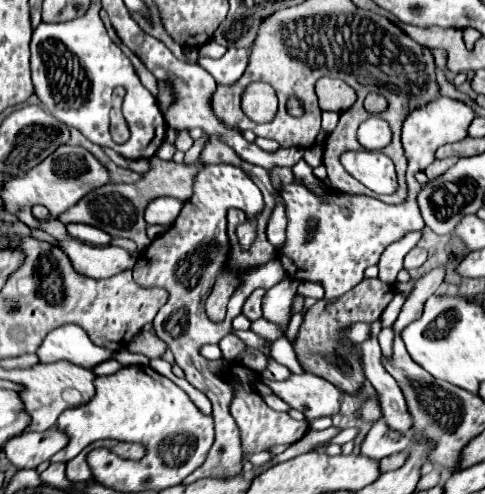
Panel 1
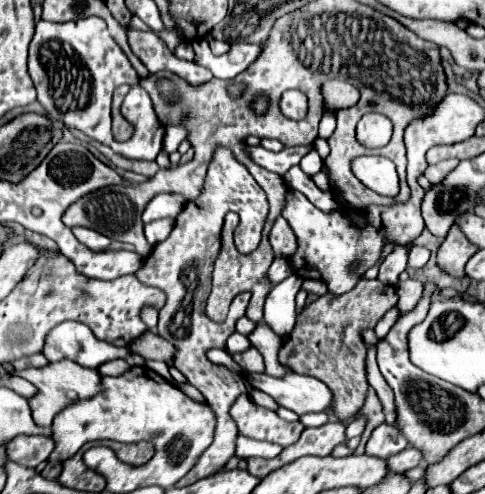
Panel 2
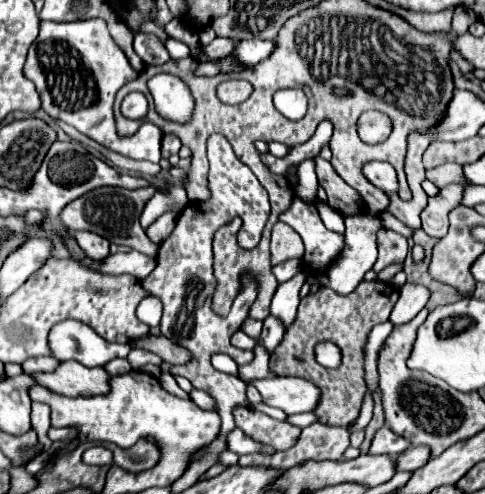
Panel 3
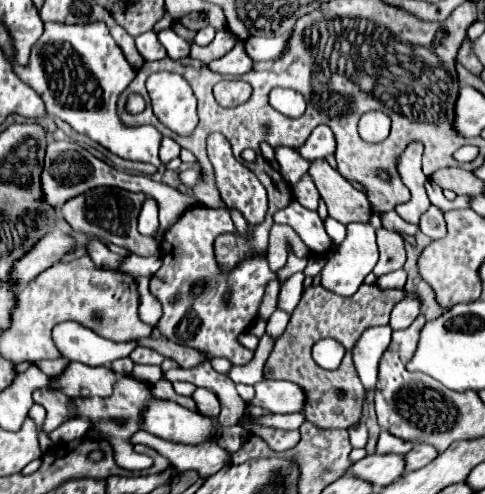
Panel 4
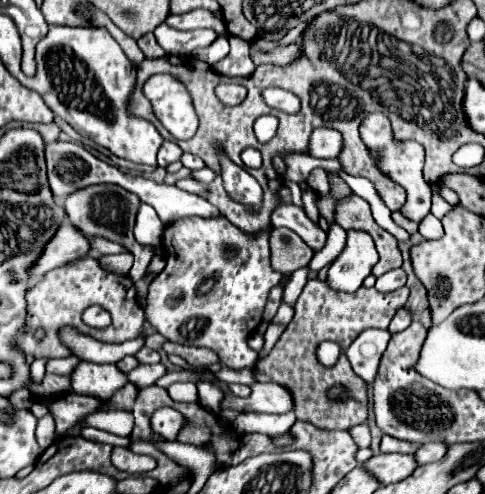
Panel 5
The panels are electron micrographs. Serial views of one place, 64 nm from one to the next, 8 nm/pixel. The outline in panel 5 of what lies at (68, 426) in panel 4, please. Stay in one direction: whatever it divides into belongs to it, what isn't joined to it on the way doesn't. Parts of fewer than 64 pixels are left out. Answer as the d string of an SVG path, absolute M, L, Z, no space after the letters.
M112 410L110 414L96 412L96 414L88 416L82 424L78 424L74 430L70 430L68 436L78 436L82 426L94 426L98 430L106 430L116 436L130 436L132 428L134 428L134 416L128 410Z

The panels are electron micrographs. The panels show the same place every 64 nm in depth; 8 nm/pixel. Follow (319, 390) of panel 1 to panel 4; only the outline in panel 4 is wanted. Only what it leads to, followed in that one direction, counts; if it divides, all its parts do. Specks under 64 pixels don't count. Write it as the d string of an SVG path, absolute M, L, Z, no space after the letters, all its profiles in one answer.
M262 380L254 384L254 398L248 400L248 406L260 406L268 412L276 414L288 414L288 412L300 412L304 404L304 392L292 382L284 380Z

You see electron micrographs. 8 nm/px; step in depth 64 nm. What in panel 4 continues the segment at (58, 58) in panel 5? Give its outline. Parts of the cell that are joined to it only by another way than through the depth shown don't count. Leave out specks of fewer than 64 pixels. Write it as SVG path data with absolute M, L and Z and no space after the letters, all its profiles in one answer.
M44 24L42 38L34 44L30 64L22 66L26 84L44 100L48 114L68 122L76 132L86 134L112 154L160 166L158 148L162 134L154 126L128 128L118 118L118 96L134 80L136 70L124 58L106 24Z

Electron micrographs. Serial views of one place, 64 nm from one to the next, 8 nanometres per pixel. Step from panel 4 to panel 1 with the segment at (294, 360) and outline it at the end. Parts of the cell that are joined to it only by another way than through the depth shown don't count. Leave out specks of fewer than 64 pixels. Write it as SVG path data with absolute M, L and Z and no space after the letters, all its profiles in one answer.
M364 278L356 288L346 292L344 296L330 300L326 304L324 304L324 300L318 300L314 306L310 306L306 310L298 336L292 344L296 358L298 358L300 366L304 368L304 372L310 372L310 374L316 374L316 376L328 380L330 384L334 384L336 388L340 388L346 394L356 394L364 386L366 378L364 378L364 372L360 366L358 348L354 344L348 344L350 358L346 358L340 352L342 346L346 346L346 338L344 338L342 330L346 330L348 326L352 326L356 322L366 322L366 324L376 322L392 298L394 298L394 288L390 284L384 284L378 278L374 278L374 280Z

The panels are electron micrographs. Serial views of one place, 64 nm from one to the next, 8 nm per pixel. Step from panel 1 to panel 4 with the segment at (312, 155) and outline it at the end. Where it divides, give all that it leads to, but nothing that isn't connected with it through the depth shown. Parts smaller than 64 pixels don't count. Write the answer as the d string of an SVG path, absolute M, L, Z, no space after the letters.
M306 174L294 188L296 188L294 198L296 198L300 204L304 204L304 206L310 208L310 210L318 210L320 194L316 192L316 186L312 186L312 178L310 178L310 174Z

